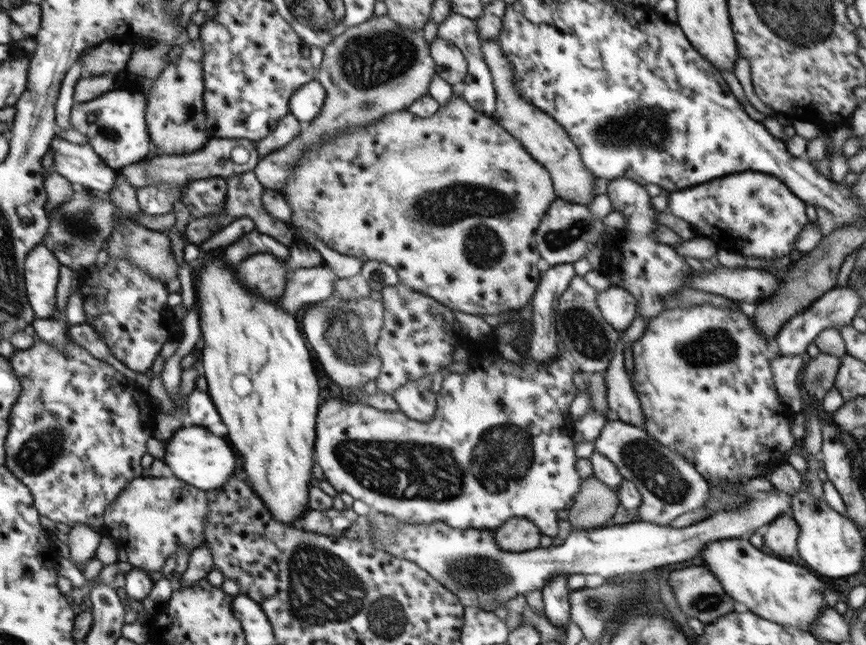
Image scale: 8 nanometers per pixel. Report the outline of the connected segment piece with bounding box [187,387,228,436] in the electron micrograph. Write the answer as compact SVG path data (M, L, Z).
M196 387L188 397L187 416L189 423L206 427L216 434L226 436L228 432L208 392L201 392Z

